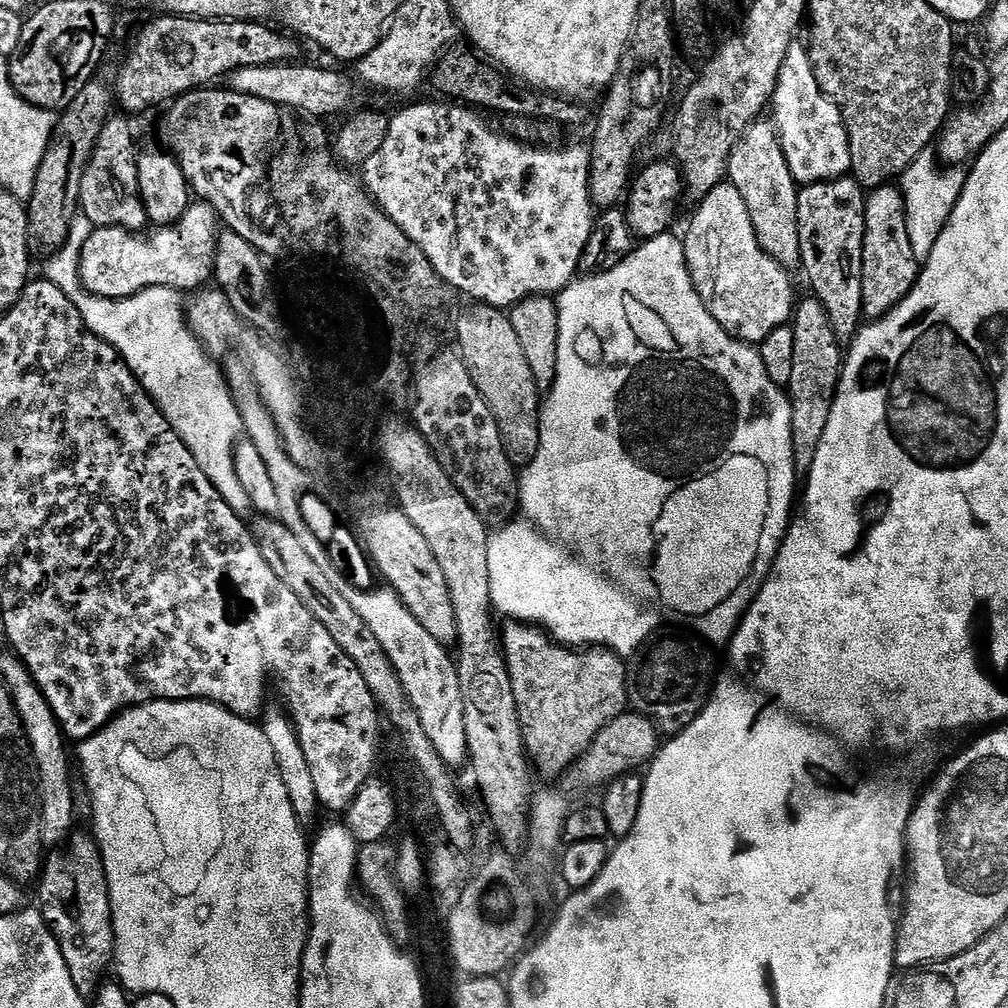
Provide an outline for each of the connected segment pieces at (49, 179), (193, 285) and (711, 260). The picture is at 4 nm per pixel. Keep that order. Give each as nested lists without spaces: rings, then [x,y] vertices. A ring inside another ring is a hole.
[[[93,78],[82,87],[74,102],[59,113],[56,128],[52,131],[52,141],[48,144],[46,154],[42,158],[42,166],[38,166],[38,178],[34,182],[32,196],[27,200],[28,238],[33,245],[40,248],[57,250],[67,241],[71,222],[77,215],[82,190],[82,174],[86,174],[86,166],[94,154],[94,146],[98,146],[98,134],[110,119],[108,103],[113,103],[114,88],[100,78]]]
[[[189,203],[184,217],[155,231],[149,240],[140,240],[144,238],[127,228],[94,228],[81,250],[80,274],[85,290],[114,300],[136,295],[148,287],[170,287],[180,294],[191,294],[213,279],[222,221],[210,204]]]
[[[733,186],[715,188],[706,199],[699,201],[688,237],[683,237],[684,253],[688,263],[688,273],[692,275],[692,285],[700,300],[710,310],[714,319],[737,340],[745,344],[759,346],[774,330],[785,327],[793,319],[794,299],[792,300],[792,280],[786,269],[759,245],[755,236],[746,202],[739,190]]]

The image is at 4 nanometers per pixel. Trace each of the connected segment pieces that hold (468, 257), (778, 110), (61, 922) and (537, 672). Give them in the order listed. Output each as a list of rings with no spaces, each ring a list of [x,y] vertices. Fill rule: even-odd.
[[[456,102],[440,103],[444,104],[412,104],[409,108],[402,109],[396,117],[393,115],[389,119],[386,142],[382,142],[382,147],[378,149],[378,154],[374,154],[374,158],[370,158],[362,165],[362,184],[367,189],[367,193],[377,206],[419,246],[422,254],[430,258],[434,270],[438,270],[438,274],[449,289],[456,291],[457,288],[458,291],[465,292],[472,302],[489,304],[491,308],[511,310],[518,302],[531,296],[552,296],[563,292],[572,283],[581,267],[584,247],[594,227],[594,219],[592,220],[594,207],[591,194],[588,192],[591,151],[580,144],[568,144],[565,148],[535,148],[530,144],[532,142],[495,132],[480,117],[483,115],[471,107],[461,106]]]
[[[793,42],[789,45],[784,61],[780,63],[776,89],[773,90],[770,101],[770,112],[776,115],[774,124],[778,129],[781,148],[797,185],[837,180],[853,171],[852,147],[840,107],[827,96],[818,82],[814,57],[803,43]]]
[[[73,835],[60,851],[64,850],[57,856],[49,855],[42,865],[38,908],[62,950],[62,958],[66,958],[66,966],[70,966],[74,986],[84,997],[92,998],[105,983],[104,975],[113,967],[116,954],[106,870],[100,848],[91,835]]]
[[[523,622],[509,623],[508,629],[502,632],[502,647],[504,649],[504,659],[508,662],[508,676],[512,680],[514,686],[514,698],[518,706],[518,714],[520,715],[520,725],[524,728],[524,742],[530,753],[531,759],[534,761],[535,767],[544,776],[563,777],[564,773],[572,767],[573,763],[579,760],[580,755],[589,748],[595,738],[606,725],[612,720],[618,718],[629,707],[630,704],[630,672],[628,676],[628,668],[625,657],[612,651],[611,648],[602,648],[599,646],[588,646],[583,650],[577,650],[572,646],[561,646],[553,641],[552,637],[539,626],[533,626]]]

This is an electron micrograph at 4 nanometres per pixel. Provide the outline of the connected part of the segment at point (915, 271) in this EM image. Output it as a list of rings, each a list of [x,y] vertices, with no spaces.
[[[895,183],[873,188],[864,202],[864,245],[862,246],[862,306],[869,321],[880,320],[910,294],[920,276],[921,261],[916,260],[907,234],[904,195]]]

